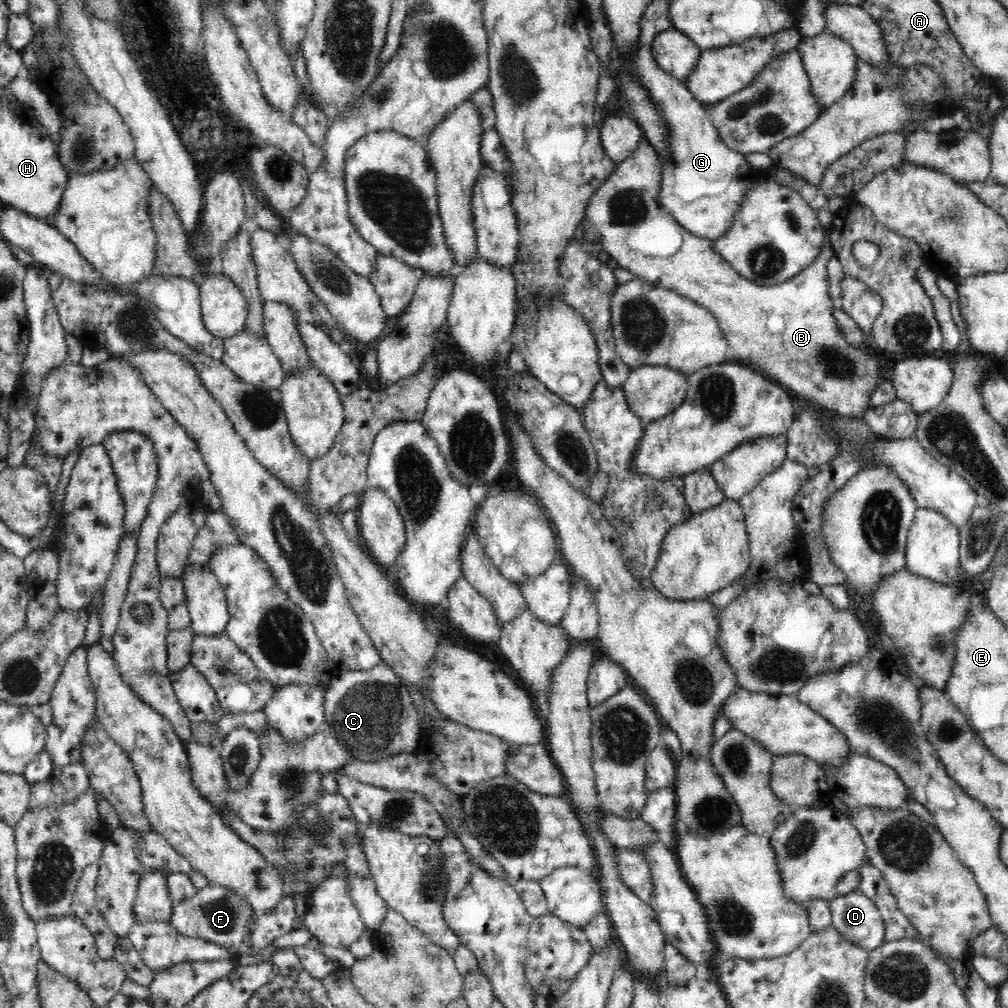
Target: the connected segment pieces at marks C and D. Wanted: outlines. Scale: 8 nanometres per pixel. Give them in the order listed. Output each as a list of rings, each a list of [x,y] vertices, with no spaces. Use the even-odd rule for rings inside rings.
[[[385,661],[369,671],[330,673],[325,693],[325,722],[336,740],[362,762],[416,753],[422,738],[418,707],[407,686]]]
[[[860,890],[829,900],[831,925],[850,943],[870,952],[884,943],[886,925],[873,900]]]

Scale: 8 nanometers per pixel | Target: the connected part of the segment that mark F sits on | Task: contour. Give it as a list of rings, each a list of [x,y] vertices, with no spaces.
[[[210,884],[197,891],[194,896],[176,902],[168,922],[180,935],[211,941],[226,948],[228,953],[236,958],[243,948],[244,938],[250,936],[253,931],[252,916],[254,910],[250,909],[250,905],[246,905],[237,894],[225,886]]]

